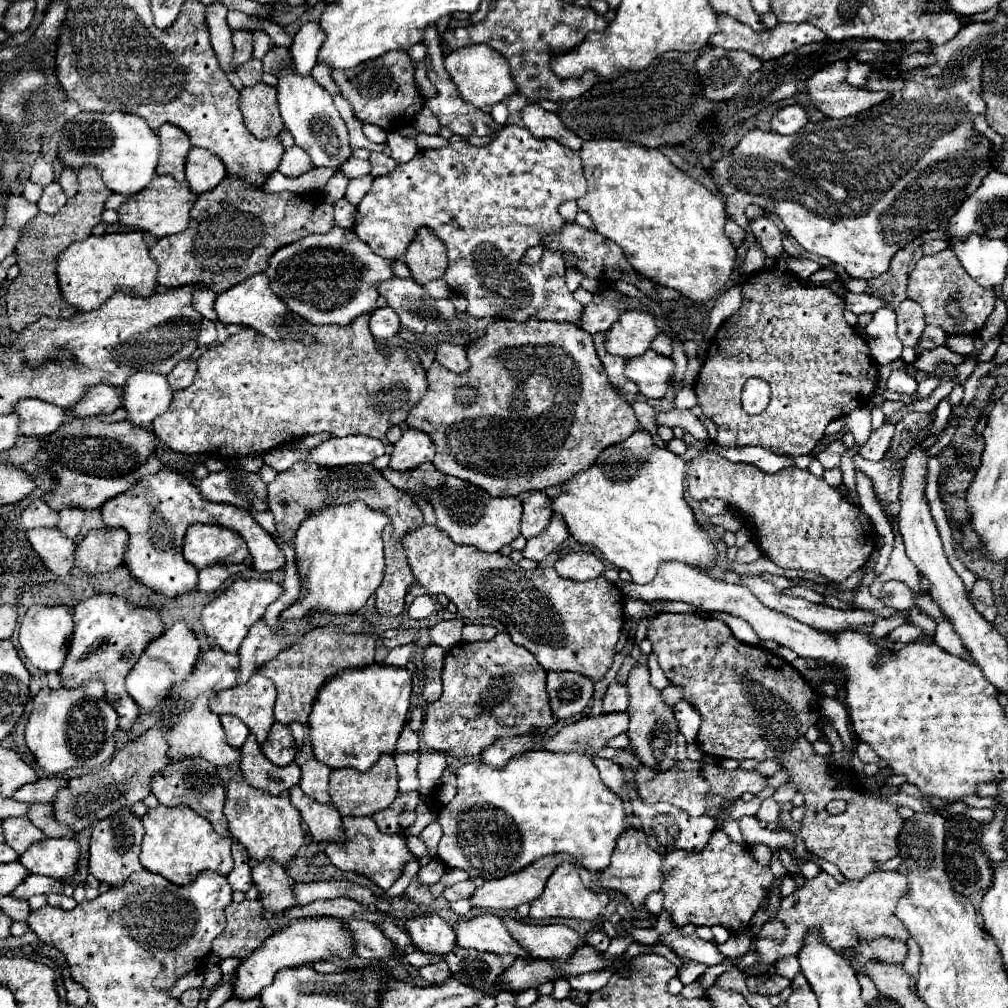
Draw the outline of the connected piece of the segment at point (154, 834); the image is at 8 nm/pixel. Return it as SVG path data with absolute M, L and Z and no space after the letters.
M188 806L152 808L142 818L142 824L146 830L142 842L142 854L140 854L142 866L150 872L162 874L166 880L172 880L178 886L196 880L196 876L204 870L214 870L226 876L234 866L230 856L232 840L216 834L212 830L212 824Z

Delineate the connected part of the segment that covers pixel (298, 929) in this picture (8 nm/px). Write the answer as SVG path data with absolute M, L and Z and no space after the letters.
M298 918L292 920L290 926L286 926L280 932L274 932L264 940L264 946L260 950L254 950L252 956L248 956L240 966L238 974L234 978L234 994L240 998L254 998L262 988L266 988L274 974L282 968L296 968L302 964L310 964L316 960L328 960L332 956L338 958L350 958L354 952L352 936L344 928L344 924L338 918Z

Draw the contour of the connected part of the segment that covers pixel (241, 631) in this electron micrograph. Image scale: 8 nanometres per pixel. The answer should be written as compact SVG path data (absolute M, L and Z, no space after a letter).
M236 580L226 592L218 594L212 602L208 602L202 610L202 628L208 638L212 638L224 652L236 654L240 642L248 634L250 626L264 616L264 610L270 602L274 602L282 594L280 584L272 580Z

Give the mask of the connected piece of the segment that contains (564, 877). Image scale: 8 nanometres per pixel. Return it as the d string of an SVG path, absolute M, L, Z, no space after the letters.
M562 862L554 872L552 876L548 878L546 886L544 886L544 892L530 904L530 918L580 918L580 920L596 920L600 916L600 912L606 908L606 904L610 902L608 894L594 894L590 892L580 876L578 876L578 870L574 864L570 862Z

